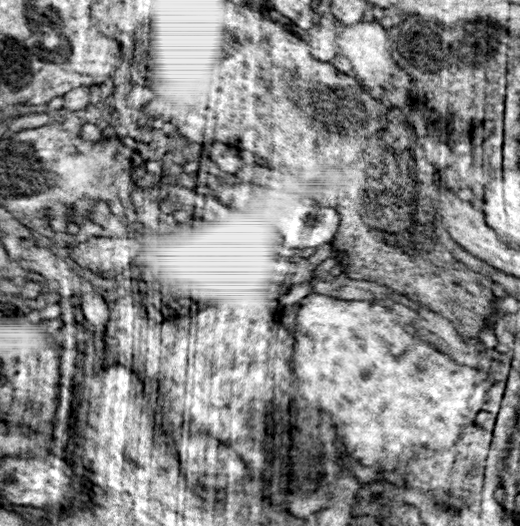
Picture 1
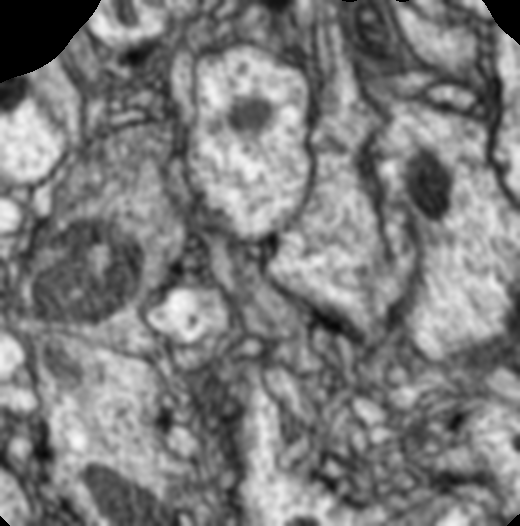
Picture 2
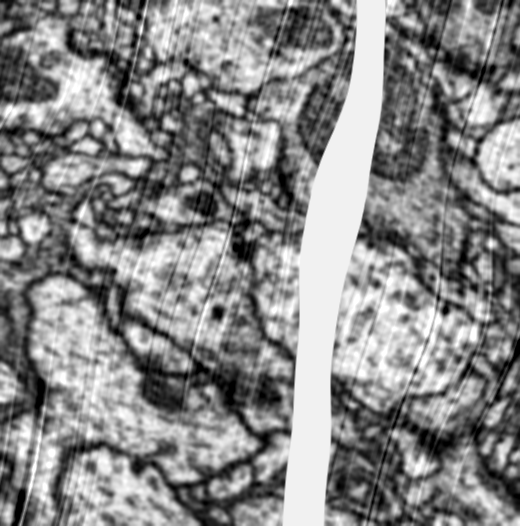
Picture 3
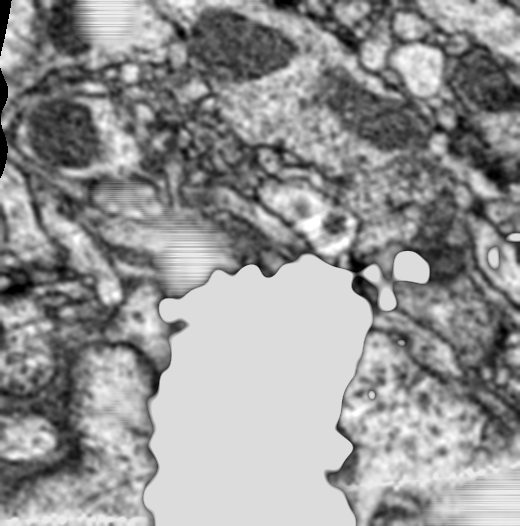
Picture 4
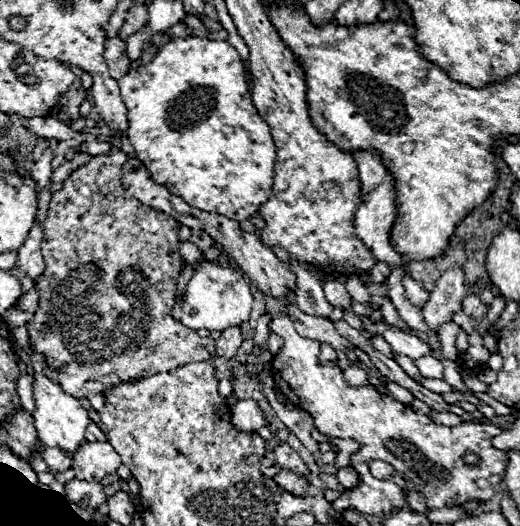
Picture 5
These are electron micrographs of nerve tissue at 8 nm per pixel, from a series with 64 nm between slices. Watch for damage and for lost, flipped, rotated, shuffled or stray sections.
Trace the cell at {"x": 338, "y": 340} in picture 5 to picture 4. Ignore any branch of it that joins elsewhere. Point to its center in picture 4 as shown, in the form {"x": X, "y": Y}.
{"x": 138, "y": 237}

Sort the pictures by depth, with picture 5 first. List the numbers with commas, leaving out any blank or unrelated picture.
5, 2, 3, 1, 4

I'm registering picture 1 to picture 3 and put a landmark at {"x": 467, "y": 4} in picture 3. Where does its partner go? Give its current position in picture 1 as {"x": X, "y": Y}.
{"x": 452, "y": 57}

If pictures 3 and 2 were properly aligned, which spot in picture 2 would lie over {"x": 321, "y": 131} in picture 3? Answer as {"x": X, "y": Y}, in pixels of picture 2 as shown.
{"x": 117, "y": 280}

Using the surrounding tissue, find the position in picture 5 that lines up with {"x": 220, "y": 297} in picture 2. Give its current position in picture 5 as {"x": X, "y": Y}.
{"x": 234, "y": 276}

